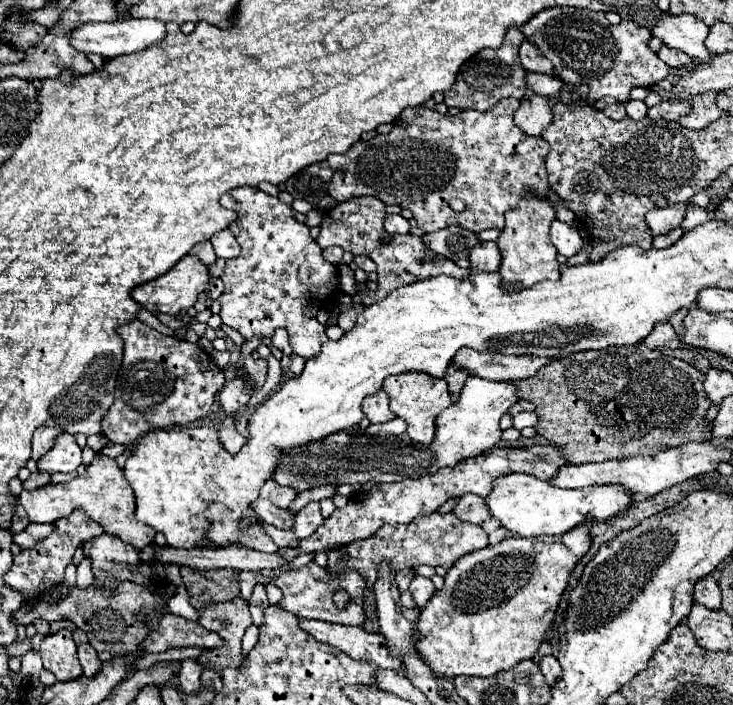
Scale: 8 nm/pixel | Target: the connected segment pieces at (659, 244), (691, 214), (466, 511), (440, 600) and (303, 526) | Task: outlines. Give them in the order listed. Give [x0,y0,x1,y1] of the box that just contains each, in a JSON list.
[[653,227,683,249],[681,207,709,231],[453,495,489,525],[417,519,593,679],[291,503,323,539]]

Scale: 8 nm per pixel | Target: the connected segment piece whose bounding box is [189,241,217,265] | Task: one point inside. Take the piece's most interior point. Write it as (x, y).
(204, 251)

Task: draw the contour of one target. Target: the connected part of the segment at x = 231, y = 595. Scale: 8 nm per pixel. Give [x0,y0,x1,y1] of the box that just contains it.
[181,565,239,611]

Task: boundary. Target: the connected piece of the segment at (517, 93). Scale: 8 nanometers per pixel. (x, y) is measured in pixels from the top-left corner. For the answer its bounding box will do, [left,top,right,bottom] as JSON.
[445,27,525,111]

